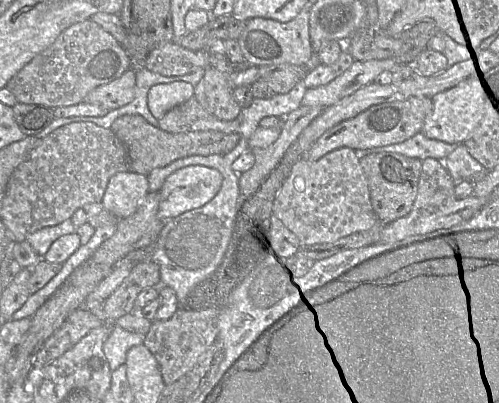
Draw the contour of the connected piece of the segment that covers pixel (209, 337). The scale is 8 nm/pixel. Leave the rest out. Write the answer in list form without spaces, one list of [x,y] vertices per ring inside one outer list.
[[[180,307],[170,319],[152,321],[151,328],[144,337],[143,345],[155,356],[165,385],[174,383],[188,373],[203,352],[217,340],[220,309],[211,307],[194,311]]]

